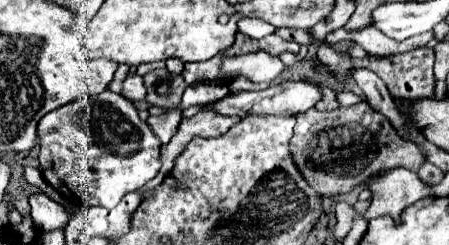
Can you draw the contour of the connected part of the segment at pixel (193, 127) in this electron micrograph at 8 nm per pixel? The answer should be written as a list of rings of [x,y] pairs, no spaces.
[[[200,112],[192,118],[184,118],[176,136],[170,140],[170,144],[162,146],[162,168],[154,180],[164,180],[166,172],[174,166],[174,156],[180,156],[186,148],[186,144],[194,138],[214,138],[222,136],[226,130],[230,130],[238,122],[236,116],[220,116],[214,112]]]

